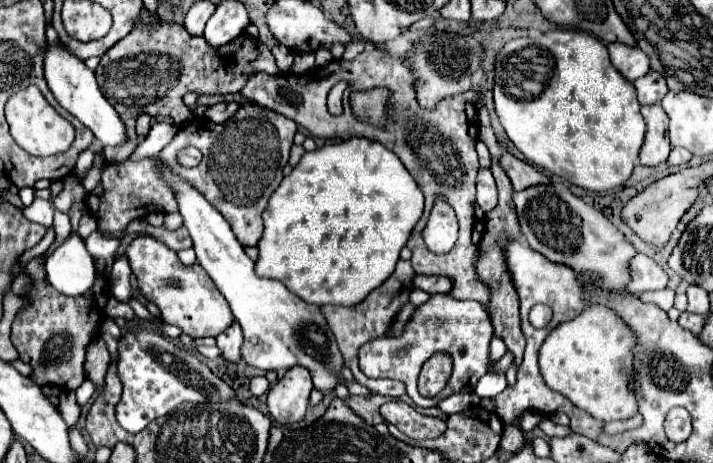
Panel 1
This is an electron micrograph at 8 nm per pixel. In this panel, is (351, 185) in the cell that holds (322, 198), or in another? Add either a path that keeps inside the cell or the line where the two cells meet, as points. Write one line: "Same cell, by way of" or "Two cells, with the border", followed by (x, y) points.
Same cell, by way of (337, 194)

